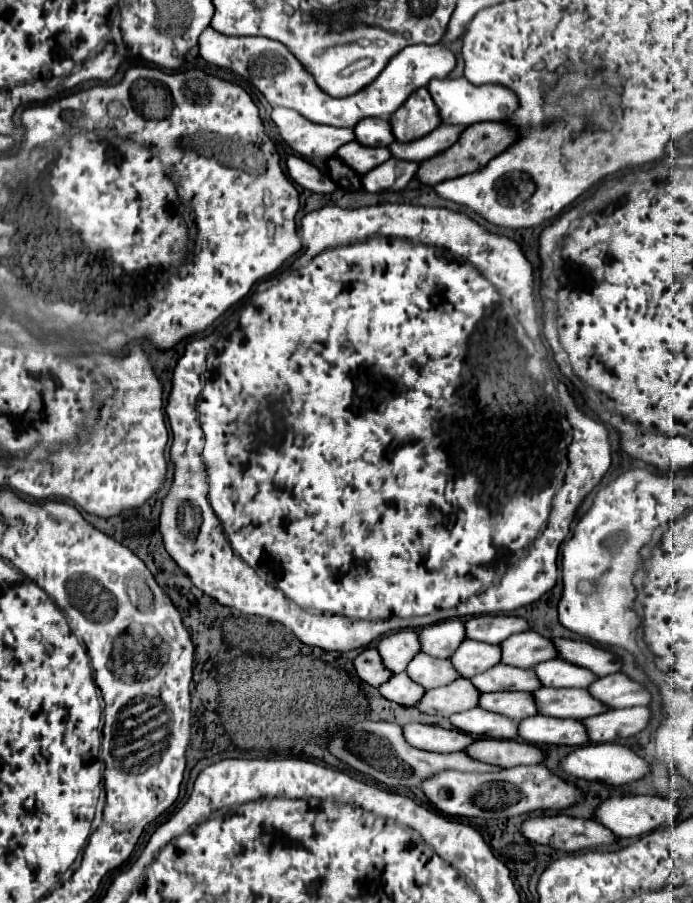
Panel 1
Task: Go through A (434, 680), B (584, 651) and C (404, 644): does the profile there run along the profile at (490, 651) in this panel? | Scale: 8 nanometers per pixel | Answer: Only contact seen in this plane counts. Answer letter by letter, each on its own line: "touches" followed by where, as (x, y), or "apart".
A: touches (453, 668)
B: apart
C: apart

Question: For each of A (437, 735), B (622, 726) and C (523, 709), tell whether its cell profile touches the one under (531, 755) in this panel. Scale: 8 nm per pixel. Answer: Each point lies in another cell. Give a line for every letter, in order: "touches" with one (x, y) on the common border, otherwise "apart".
A: touches (469, 744)
B: apart
C: apart

